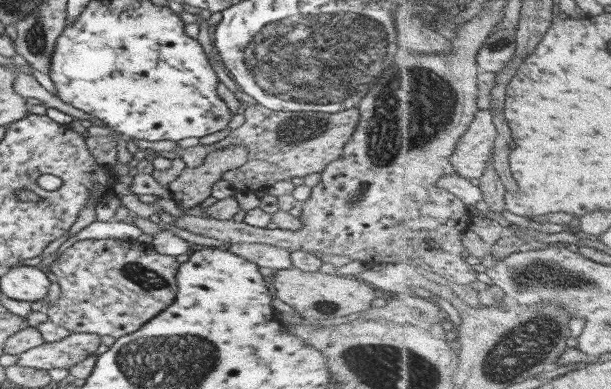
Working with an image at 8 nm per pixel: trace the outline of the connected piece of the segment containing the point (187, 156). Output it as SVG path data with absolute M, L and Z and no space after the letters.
M257 103L256 105L248 105L244 111L244 115L246 119L241 126L237 129L233 129L224 139L211 145L201 145L201 143L199 143L195 146L182 148L177 142L171 142L170 140L155 140L155 142L151 142L151 140L131 138L127 143L134 141L141 151L149 148L160 153L161 151L172 149L181 156L186 167L190 168L201 166L206 160L206 156L208 156L209 152L213 152L218 148L225 148L231 144L240 144L248 150L248 159L241 166L225 172L221 178L229 181L236 191L254 192L273 186L273 184L279 182L279 180L291 179L302 181L307 174L315 174L315 172L320 173L330 162L341 158L345 143L353 134L357 123L360 122L360 109L358 106L336 113L321 111L273 112L273 110Z

